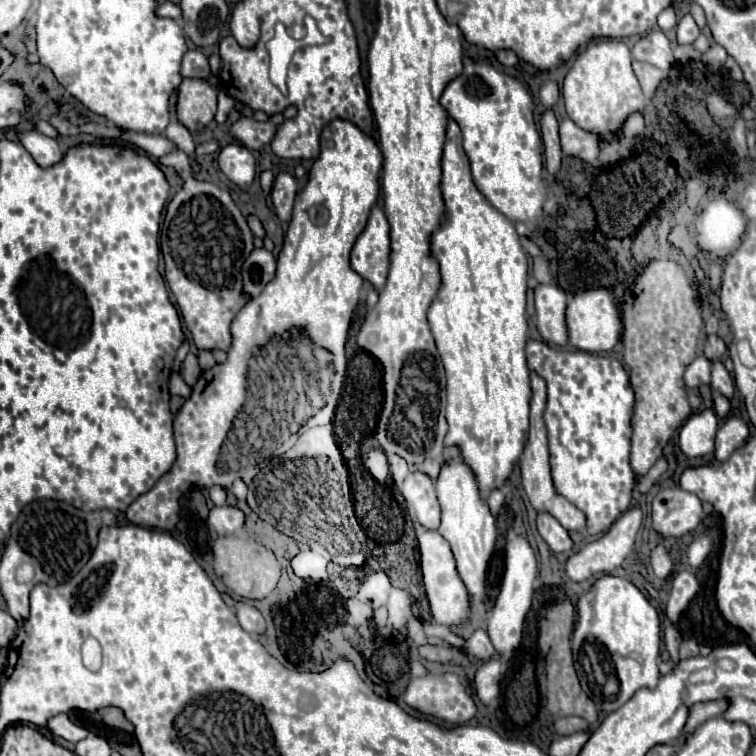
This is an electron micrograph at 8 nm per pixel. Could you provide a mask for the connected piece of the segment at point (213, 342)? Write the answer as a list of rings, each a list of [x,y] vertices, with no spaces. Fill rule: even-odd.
[[[186,180],[182,190],[172,198],[162,230],[160,230],[160,248],[166,262],[166,282],[176,296],[180,314],[192,332],[194,344],[198,350],[228,350],[232,346],[230,324],[238,310],[246,306],[252,296],[244,292],[242,264],[254,250],[254,234],[248,228],[246,218],[230,198],[226,190],[220,190],[212,182]]]

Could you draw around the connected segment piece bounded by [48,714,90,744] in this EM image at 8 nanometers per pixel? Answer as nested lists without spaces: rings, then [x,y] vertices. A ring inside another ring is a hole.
[[[58,714],[58,716],[54,716],[54,720],[50,720],[50,730],[56,734],[56,736],[60,736],[60,738],[64,738],[64,740],[68,740],[68,742],[80,742],[82,738],[86,738],[88,734],[90,734],[90,730],[88,728],[84,728],[84,726],[78,726],[78,724],[74,724],[70,718],[68,718],[68,714]]]

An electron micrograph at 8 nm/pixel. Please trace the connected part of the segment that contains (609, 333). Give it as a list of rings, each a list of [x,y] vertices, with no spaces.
[[[594,288],[594,290],[586,290],[572,296],[566,308],[566,324],[568,324],[570,344],[584,352],[610,352],[618,344],[622,334],[618,308],[610,292],[606,292],[606,288]]]

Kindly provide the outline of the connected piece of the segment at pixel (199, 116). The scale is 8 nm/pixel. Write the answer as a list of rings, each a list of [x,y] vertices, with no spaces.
[[[184,78],[180,84],[178,96],[178,120],[188,130],[200,130],[208,122],[212,122],[218,106],[220,86],[212,86],[206,80]]]

